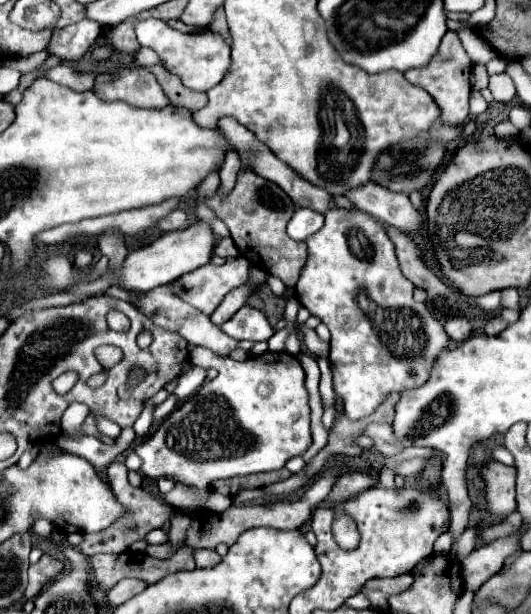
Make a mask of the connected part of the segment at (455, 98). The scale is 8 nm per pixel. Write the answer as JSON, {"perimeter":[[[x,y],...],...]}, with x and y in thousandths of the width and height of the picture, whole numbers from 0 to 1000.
{"perimeter":[[[844,50],[832,60],[829,80],[825,86],[810,96],[810,103],[802,109],[783,109],[783,112],[768,112],[761,122],[772,135],[798,142],[829,171],[829,194],[836,204],[870,204],[874,194],[881,191],[881,158],[885,158],[885,116],[889,116],[889,96],[881,93],[881,86],[874,83],[863,57],[855,50]]]}

